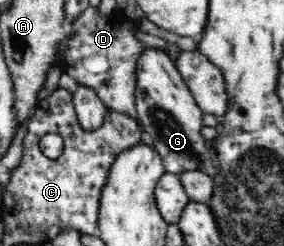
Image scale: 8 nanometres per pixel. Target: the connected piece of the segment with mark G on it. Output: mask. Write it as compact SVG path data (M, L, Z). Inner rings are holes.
M144 47L138 55L136 79L137 117L144 131L153 138L165 172L179 174L199 170L213 177L217 173L217 164L211 147L212 141L201 136L205 127L201 122L203 110L183 82L167 49Z

